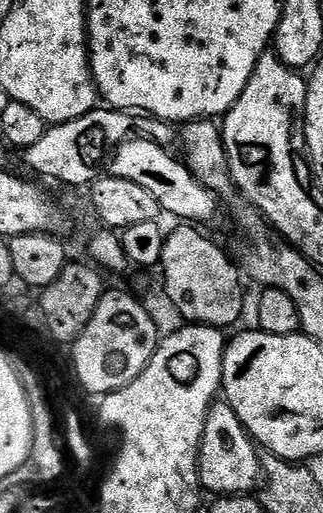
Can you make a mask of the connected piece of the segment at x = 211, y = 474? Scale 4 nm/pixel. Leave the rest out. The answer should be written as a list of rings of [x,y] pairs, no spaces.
[[[218,400],[209,407],[205,434],[201,437],[201,485],[213,496],[245,496],[258,489],[261,482],[258,447],[245,431],[245,425],[235,416],[228,402]]]

